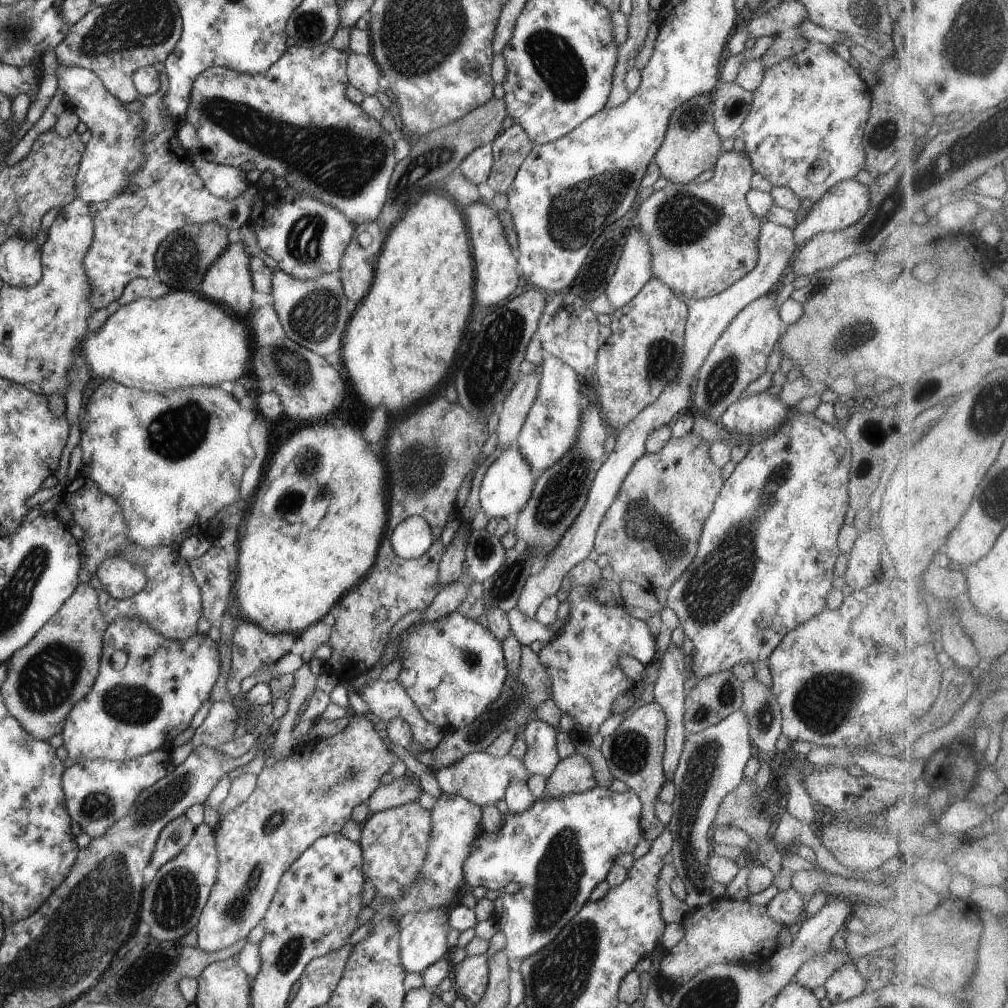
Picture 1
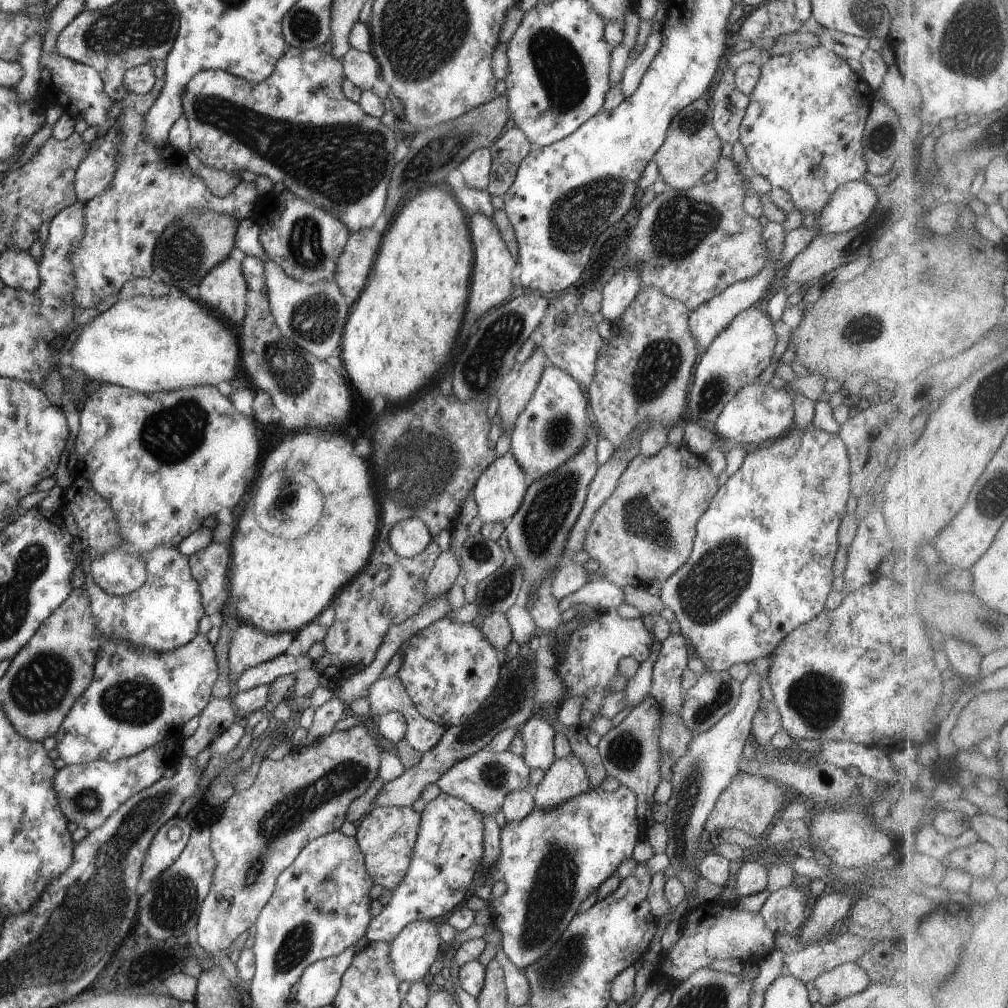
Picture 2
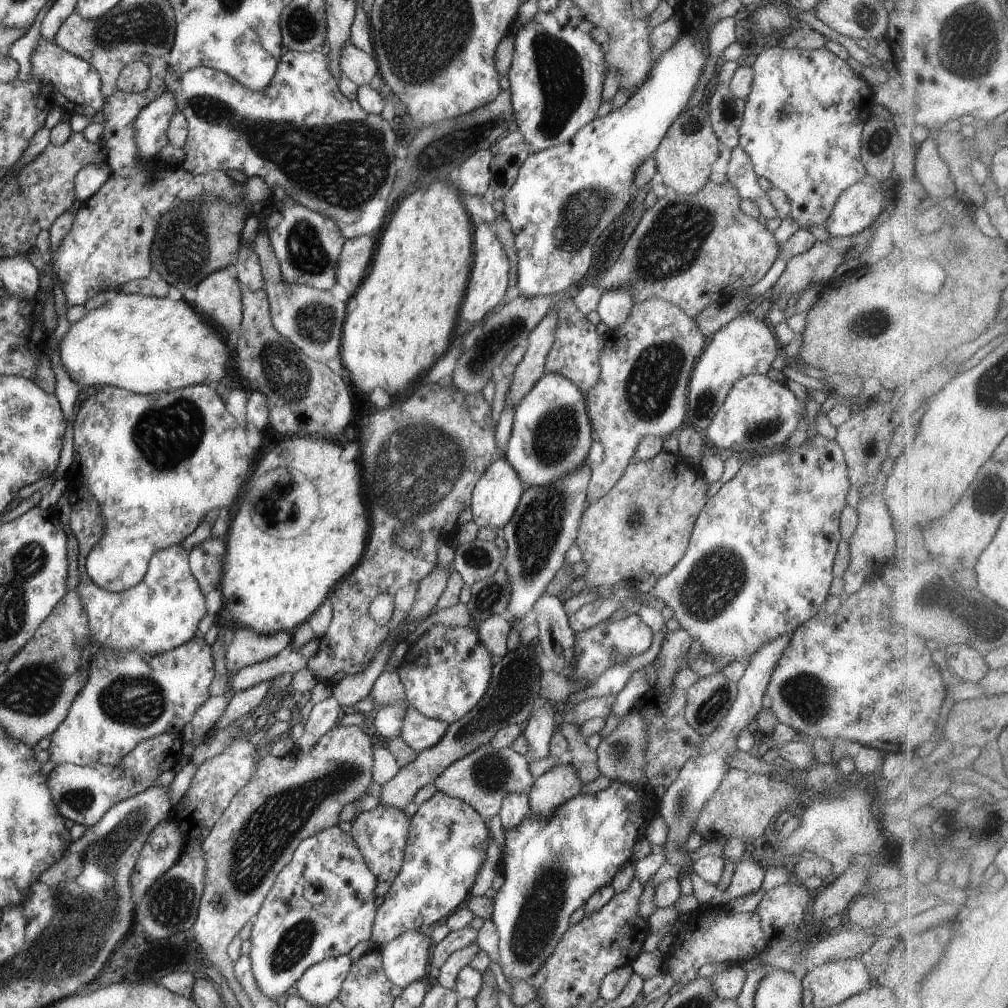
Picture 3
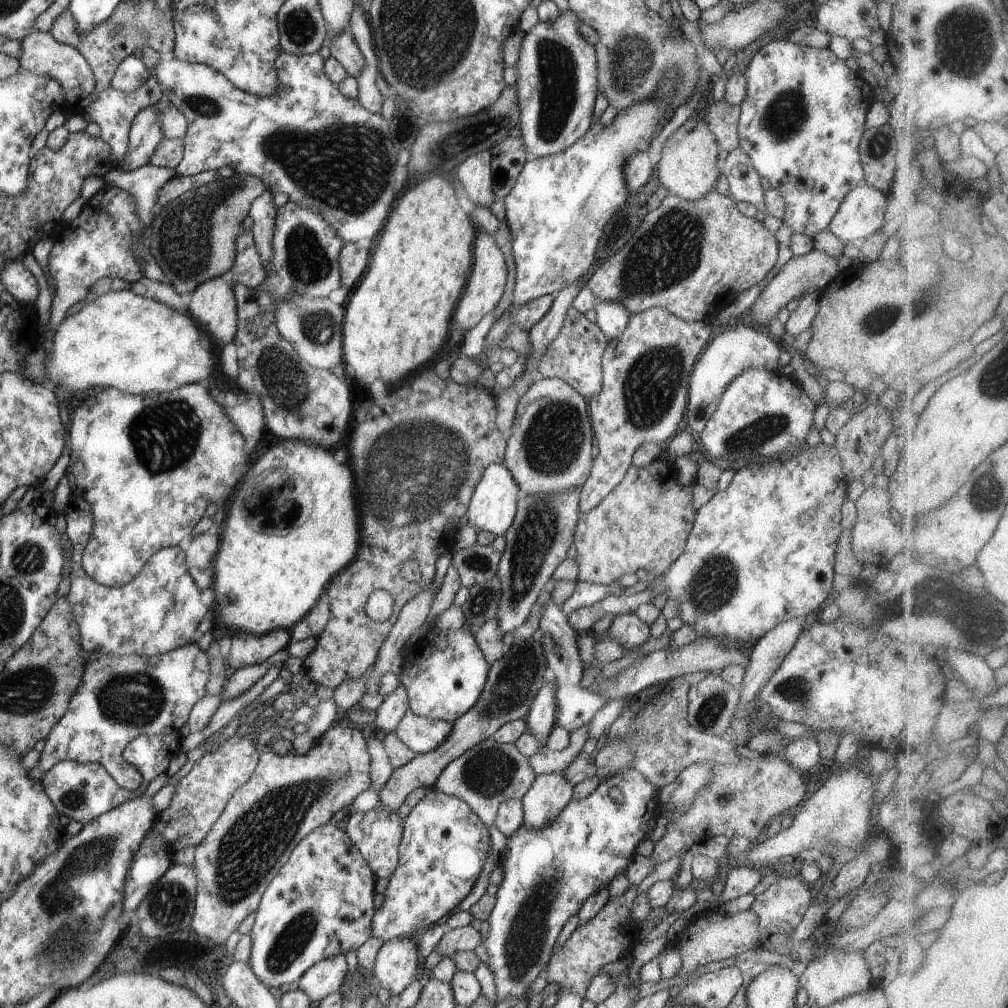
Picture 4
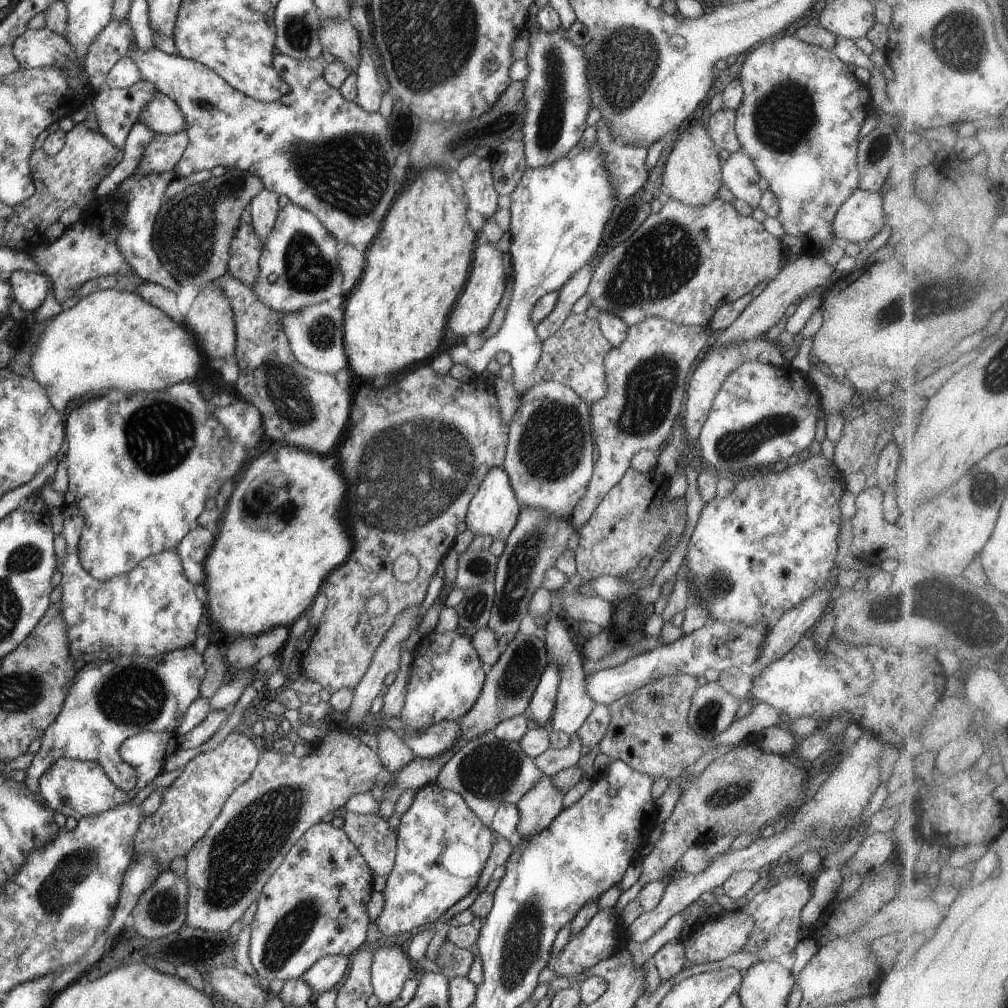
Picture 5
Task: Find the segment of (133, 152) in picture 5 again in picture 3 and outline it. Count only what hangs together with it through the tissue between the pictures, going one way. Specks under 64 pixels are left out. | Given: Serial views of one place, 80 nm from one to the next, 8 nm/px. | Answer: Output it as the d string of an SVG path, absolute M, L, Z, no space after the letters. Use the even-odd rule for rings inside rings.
M166 89L138 113L134 121L135 141L147 165L151 165L159 150L169 144L166 131L176 112L176 97Z

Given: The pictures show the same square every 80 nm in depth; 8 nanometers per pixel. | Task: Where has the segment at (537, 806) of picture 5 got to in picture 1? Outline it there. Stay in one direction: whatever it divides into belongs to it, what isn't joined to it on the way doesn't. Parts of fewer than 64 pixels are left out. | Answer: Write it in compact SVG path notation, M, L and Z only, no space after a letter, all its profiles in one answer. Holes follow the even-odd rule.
M581 752L562 759L547 778L544 797L563 797L581 793L597 786L590 759Z

